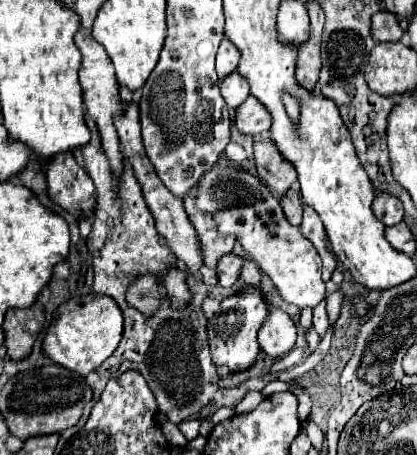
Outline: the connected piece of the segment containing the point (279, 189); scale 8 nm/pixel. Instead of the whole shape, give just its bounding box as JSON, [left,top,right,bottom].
[255,139,297,197]

